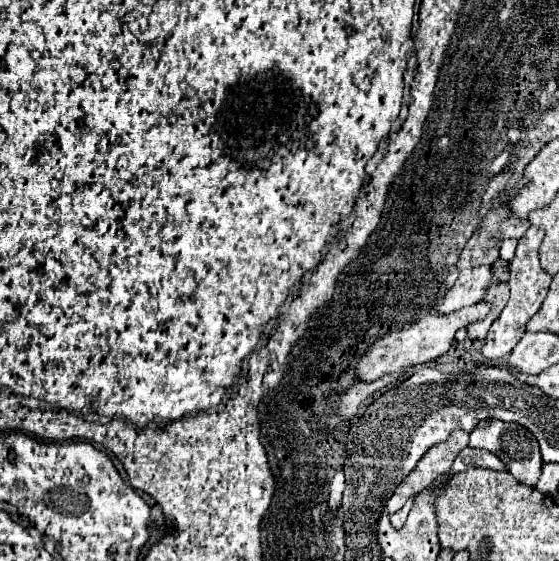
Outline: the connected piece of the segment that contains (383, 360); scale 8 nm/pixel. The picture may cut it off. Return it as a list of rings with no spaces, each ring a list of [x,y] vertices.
[[[478,302],[474,306],[468,306],[468,308],[462,308],[458,312],[452,312],[448,316],[436,316],[436,314],[428,314],[424,318],[420,318],[418,322],[414,322],[410,328],[406,330],[396,330],[396,332],[388,332],[384,334],[382,338],[378,338],[366,352],[364,356],[360,358],[360,362],[356,364],[354,368],[354,376],[360,380],[360,382],[374,382],[378,378],[382,378],[384,374],[392,374],[392,372],[398,372],[406,366],[420,366],[420,364],[426,364],[442,354],[448,352],[452,340],[454,340],[454,332],[458,328],[466,328],[468,324],[476,322],[476,320],[482,320],[486,314],[490,312],[490,306],[486,302]]]

